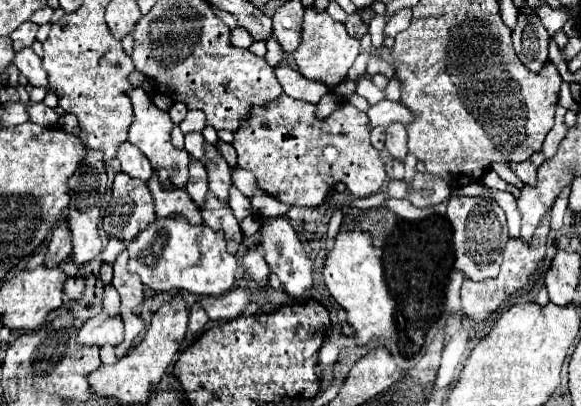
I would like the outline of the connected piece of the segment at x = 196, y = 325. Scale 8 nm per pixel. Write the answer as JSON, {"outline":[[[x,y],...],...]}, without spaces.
{"outline":[[[191,305],[189,313],[191,313],[189,315],[189,333],[191,335],[201,335],[205,331],[205,325],[209,323],[207,313],[199,305]]]}

